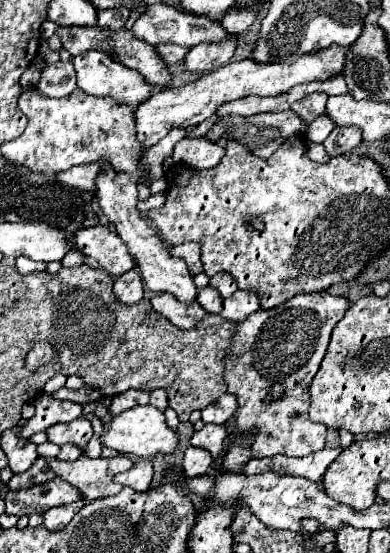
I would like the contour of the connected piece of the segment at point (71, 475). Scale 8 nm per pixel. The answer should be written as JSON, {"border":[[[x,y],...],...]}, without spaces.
{"border":[[[81,455],[75,461],[59,461],[55,457],[47,457],[47,463],[61,479],[75,485],[87,501],[117,495],[123,487],[117,485],[113,477],[133,467],[133,461],[125,455],[111,459],[91,459],[87,455]]]}

